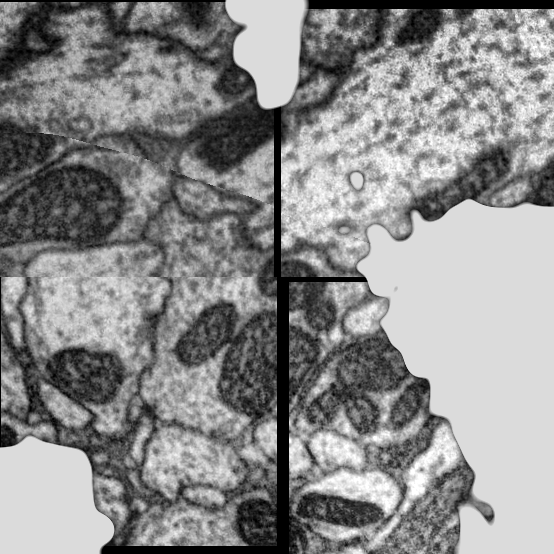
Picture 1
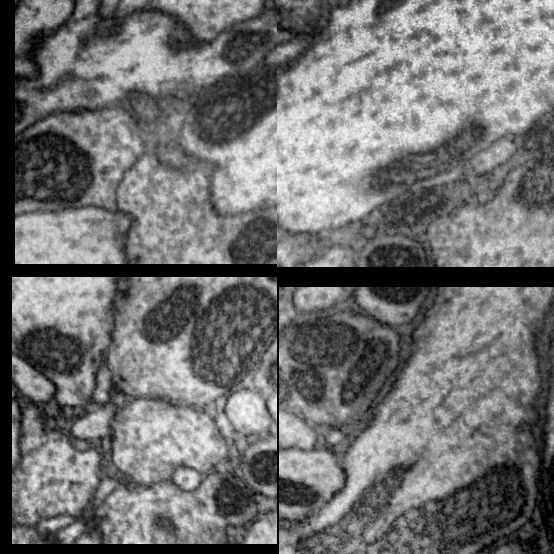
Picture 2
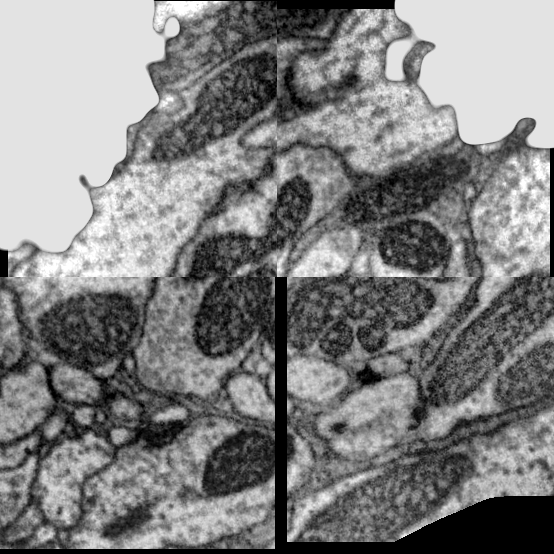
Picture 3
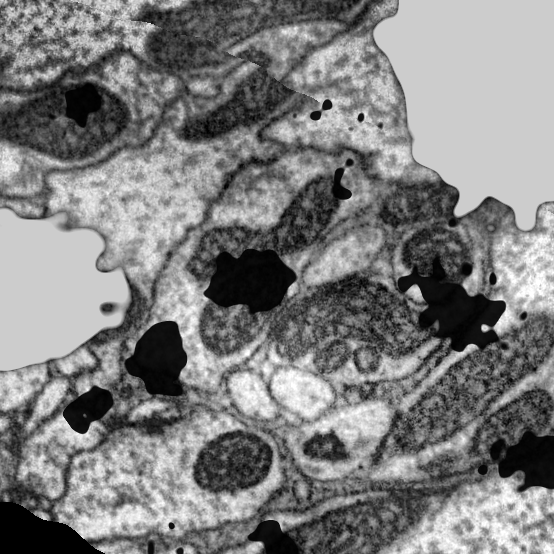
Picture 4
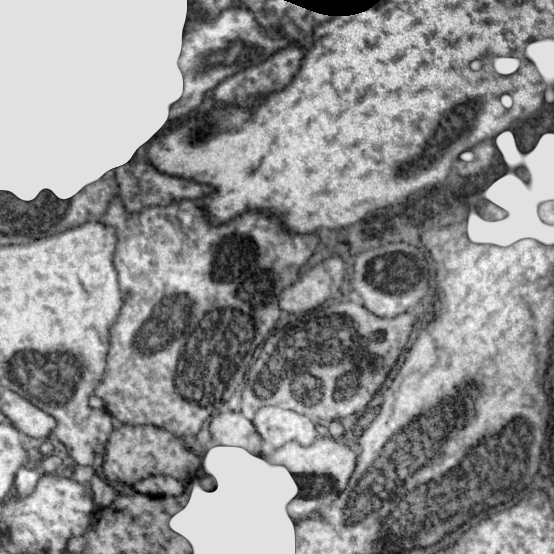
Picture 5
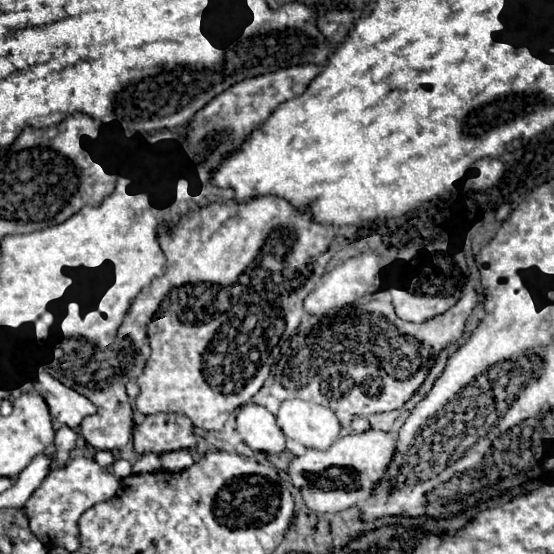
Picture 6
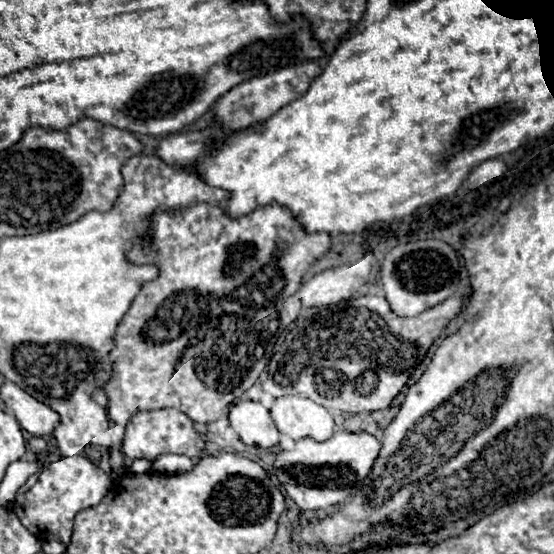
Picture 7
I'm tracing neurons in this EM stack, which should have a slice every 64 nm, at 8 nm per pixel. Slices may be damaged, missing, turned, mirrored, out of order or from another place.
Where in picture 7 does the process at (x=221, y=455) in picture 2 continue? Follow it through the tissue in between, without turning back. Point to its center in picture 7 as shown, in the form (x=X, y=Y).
(x=150, y=433)

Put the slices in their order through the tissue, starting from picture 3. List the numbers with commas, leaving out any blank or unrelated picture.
3, 4, 6, 7, 5, 1, 2

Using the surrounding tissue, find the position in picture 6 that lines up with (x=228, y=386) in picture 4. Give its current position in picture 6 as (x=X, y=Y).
(x=237, y=425)

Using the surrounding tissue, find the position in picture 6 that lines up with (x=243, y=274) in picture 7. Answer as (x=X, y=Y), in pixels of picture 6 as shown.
(x=239, y=271)

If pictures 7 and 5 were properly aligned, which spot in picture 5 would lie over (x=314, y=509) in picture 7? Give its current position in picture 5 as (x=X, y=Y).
(x=303, y=519)

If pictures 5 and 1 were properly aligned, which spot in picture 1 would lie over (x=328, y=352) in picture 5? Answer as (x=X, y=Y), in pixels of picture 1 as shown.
(x=388, y=382)

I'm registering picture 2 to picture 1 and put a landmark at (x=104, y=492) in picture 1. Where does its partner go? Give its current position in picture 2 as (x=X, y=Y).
(x=77, y=468)

